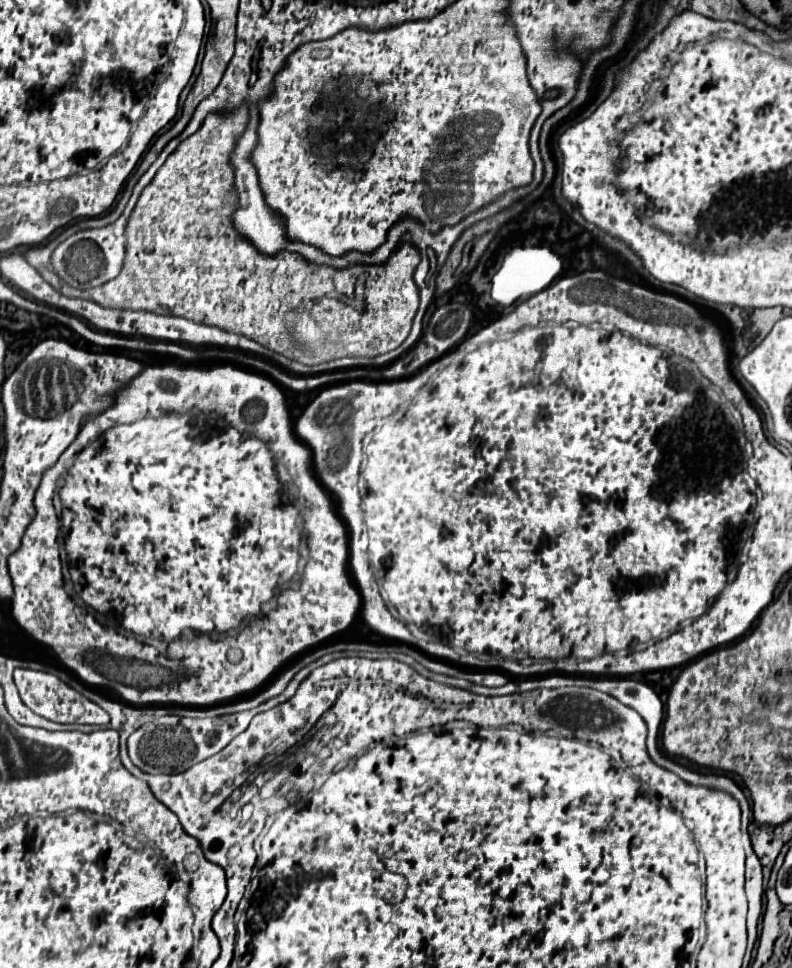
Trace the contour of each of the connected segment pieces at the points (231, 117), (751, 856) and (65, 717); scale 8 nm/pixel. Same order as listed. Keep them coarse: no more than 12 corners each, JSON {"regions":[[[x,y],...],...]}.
{"regions":[[[246,106],[144,188],[108,308],[240,332],[305,364],[396,350],[382,266],[266,258],[230,224]],[[742,830],[746,850],[748,952],[756,942],[756,922],[762,912],[762,866],[748,832]],[[18,668],[14,684],[38,716],[106,726],[108,714],[48,672]]]}

